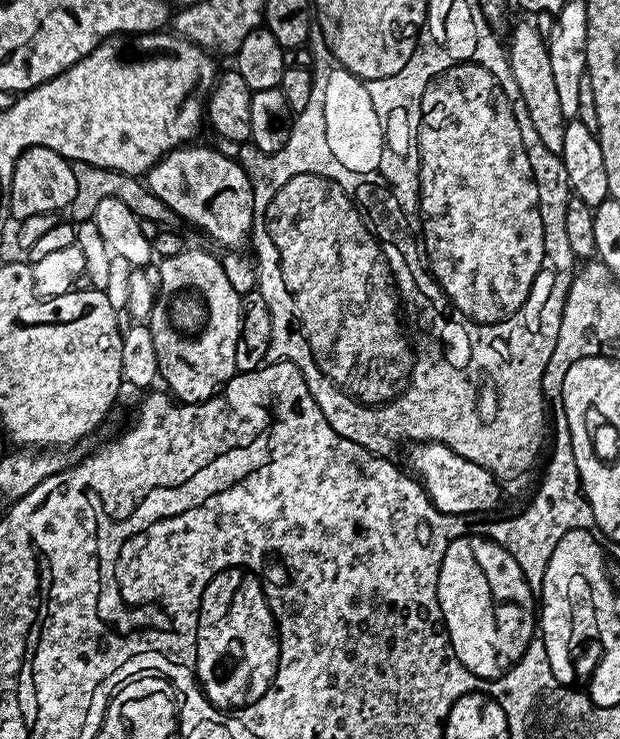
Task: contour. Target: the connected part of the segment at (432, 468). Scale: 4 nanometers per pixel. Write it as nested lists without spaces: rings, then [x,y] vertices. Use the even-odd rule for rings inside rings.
[[[433,440],[413,443],[410,448],[407,467],[411,475],[420,481],[430,503],[443,516],[471,517],[473,514],[488,514],[499,502],[501,481],[490,470],[478,466],[478,462],[470,462],[470,458],[462,458],[462,454],[450,450],[450,446]]]

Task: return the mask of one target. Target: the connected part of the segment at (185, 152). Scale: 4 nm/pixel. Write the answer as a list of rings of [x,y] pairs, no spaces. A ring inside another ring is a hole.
[[[181,146],[173,152],[167,152],[146,174],[147,188],[169,207],[176,218],[189,220],[210,239],[217,240],[228,248],[236,248],[243,240],[245,243],[249,239],[256,216],[251,184],[236,158],[223,156],[212,148],[192,147],[196,146]]]

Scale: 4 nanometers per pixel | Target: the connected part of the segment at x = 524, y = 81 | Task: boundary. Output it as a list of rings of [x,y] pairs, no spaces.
[[[531,23],[520,24],[512,32],[512,41],[507,41],[506,51],[510,79],[518,82],[522,102],[526,102],[526,114],[530,114],[530,122],[534,122],[535,132],[542,138],[547,149],[560,153],[562,142],[566,139],[568,120],[562,114],[545,37],[537,32]]]

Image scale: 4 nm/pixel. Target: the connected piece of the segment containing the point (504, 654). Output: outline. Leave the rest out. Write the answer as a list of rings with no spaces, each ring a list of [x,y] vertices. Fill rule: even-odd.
[[[440,558],[440,602],[444,610],[444,620],[448,620],[452,638],[456,642],[454,657],[461,663],[464,672],[468,672],[471,680],[480,680],[480,684],[500,684],[500,680],[508,680],[516,668],[520,668],[522,660],[522,646],[525,642],[516,640],[522,634],[522,620],[506,618],[508,624],[496,626],[494,618],[502,618],[502,604],[500,600],[512,600],[510,586],[494,586],[488,588],[486,580],[480,576],[478,570],[468,570],[466,566],[458,564],[458,558]]]

